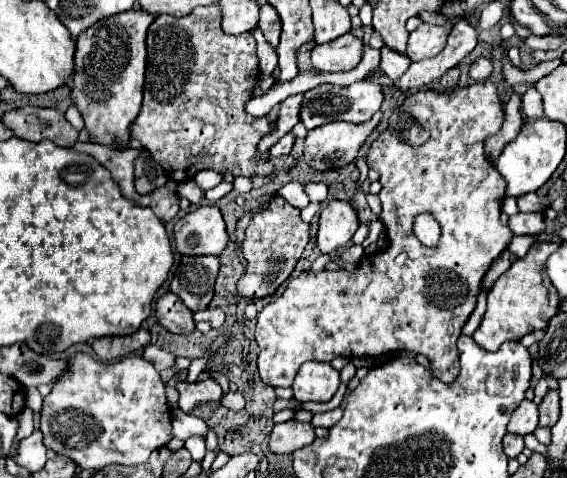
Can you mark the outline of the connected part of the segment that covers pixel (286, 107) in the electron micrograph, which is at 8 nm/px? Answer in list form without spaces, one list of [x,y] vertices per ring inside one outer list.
[[[291,95],[281,103],[281,111],[279,117],[275,121],[275,131],[265,135],[259,143],[259,155],[263,155],[265,151],[269,151],[271,145],[275,145],[287,131],[291,131],[297,123],[299,123],[299,109],[301,109],[301,101],[303,95]]]

